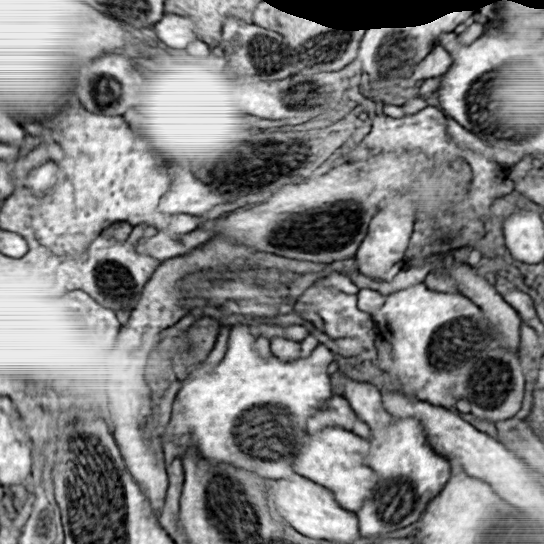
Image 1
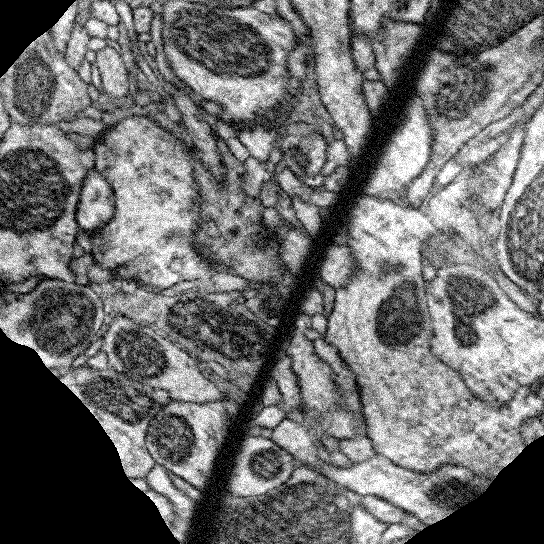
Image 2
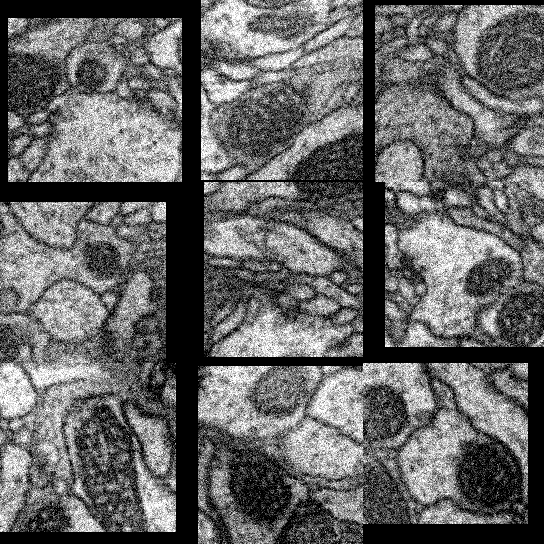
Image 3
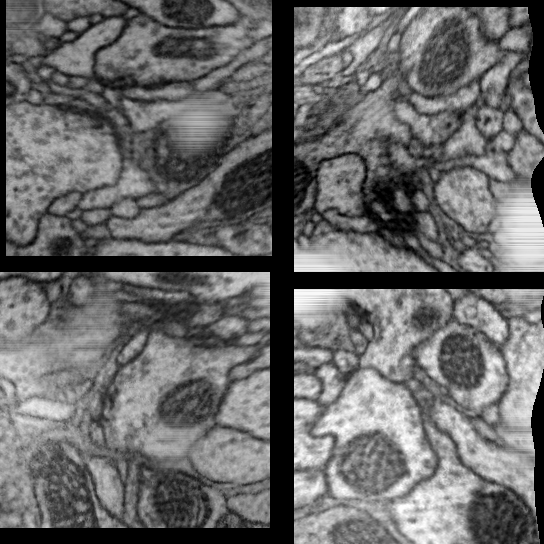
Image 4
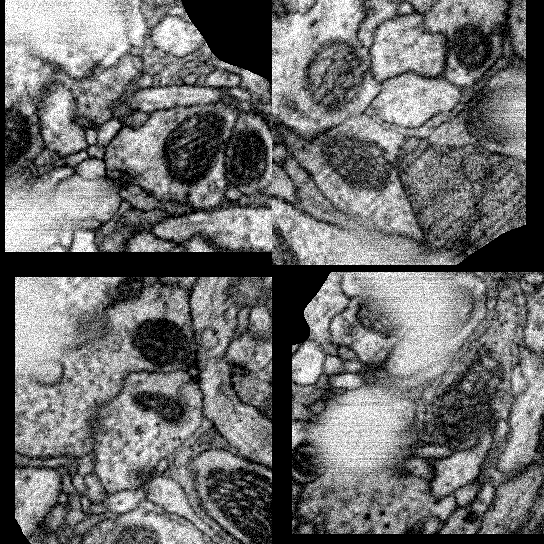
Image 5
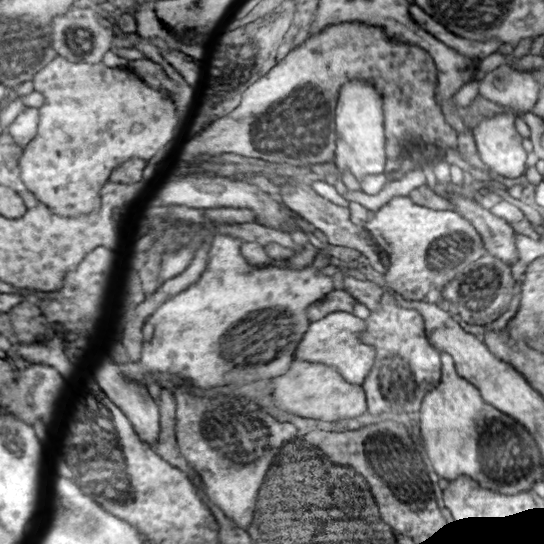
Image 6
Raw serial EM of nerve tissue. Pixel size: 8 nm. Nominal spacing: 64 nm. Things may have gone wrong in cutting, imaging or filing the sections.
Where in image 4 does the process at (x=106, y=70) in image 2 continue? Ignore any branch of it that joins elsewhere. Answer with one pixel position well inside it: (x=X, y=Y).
(x=465, y=195)

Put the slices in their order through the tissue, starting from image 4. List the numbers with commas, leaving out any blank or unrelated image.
4, 3, 6, 1, 5, 2

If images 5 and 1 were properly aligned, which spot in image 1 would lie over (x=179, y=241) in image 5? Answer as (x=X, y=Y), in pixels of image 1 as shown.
(x=396, y=420)

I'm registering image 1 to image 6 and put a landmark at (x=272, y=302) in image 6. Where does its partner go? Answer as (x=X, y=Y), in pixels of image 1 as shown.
(x=273, y=399)

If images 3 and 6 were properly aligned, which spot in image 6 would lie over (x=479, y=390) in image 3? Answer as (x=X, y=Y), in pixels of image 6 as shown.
(x=474, y=357)

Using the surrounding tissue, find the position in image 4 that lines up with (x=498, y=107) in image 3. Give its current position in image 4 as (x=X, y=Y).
(x=434, y=114)

